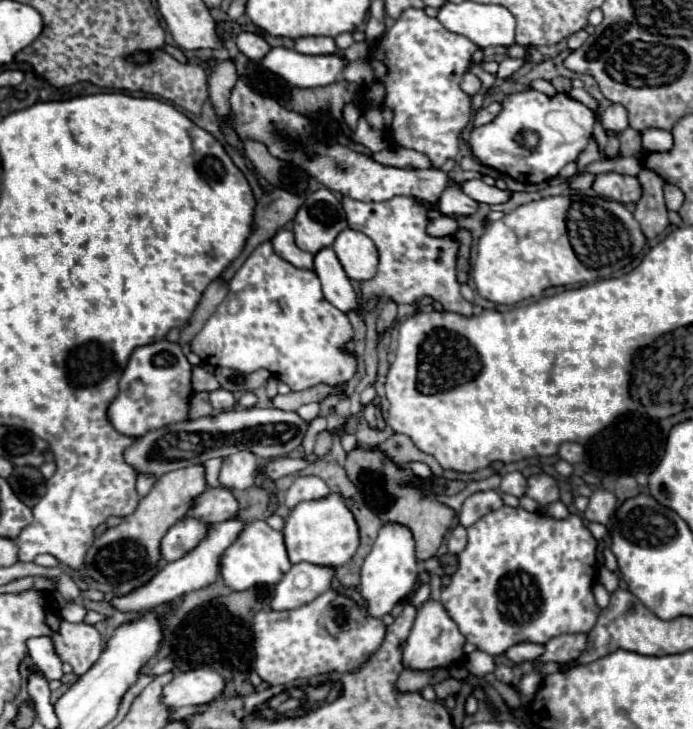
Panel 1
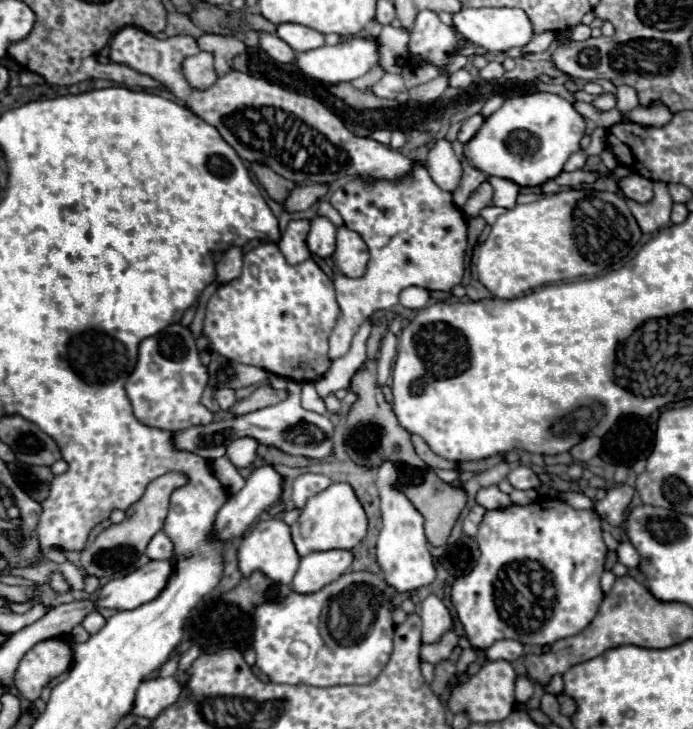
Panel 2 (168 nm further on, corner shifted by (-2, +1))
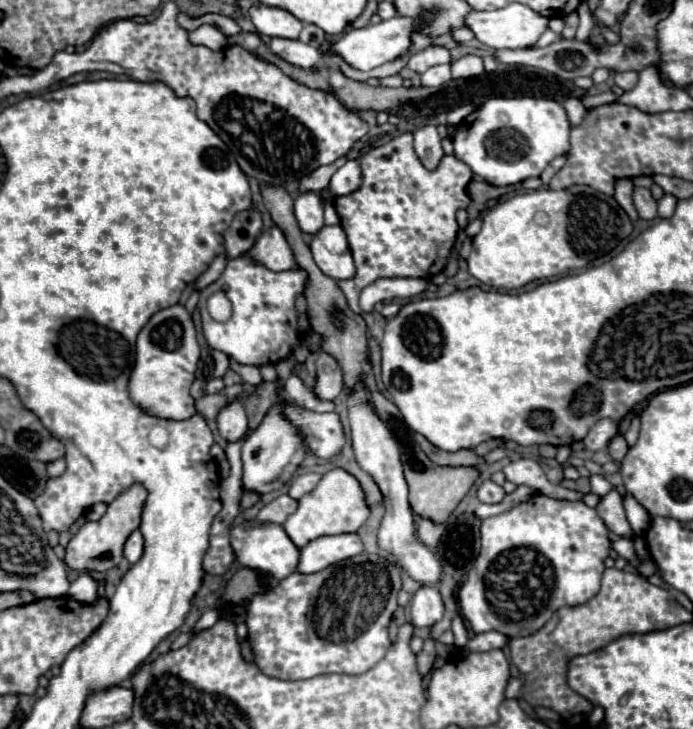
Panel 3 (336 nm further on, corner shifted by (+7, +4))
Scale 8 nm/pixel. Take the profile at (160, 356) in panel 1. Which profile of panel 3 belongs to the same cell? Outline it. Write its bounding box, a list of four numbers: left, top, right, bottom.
[129,304,199,420]

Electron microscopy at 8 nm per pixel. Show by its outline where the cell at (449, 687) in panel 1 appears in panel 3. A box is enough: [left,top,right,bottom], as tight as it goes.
[417,638,437,676]

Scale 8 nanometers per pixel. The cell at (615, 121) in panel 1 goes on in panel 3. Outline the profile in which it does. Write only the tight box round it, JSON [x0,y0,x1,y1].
[615,72,639,92]

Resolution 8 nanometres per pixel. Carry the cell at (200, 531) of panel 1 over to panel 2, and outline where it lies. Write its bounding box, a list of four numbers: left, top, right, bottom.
[146,531,172,561]

